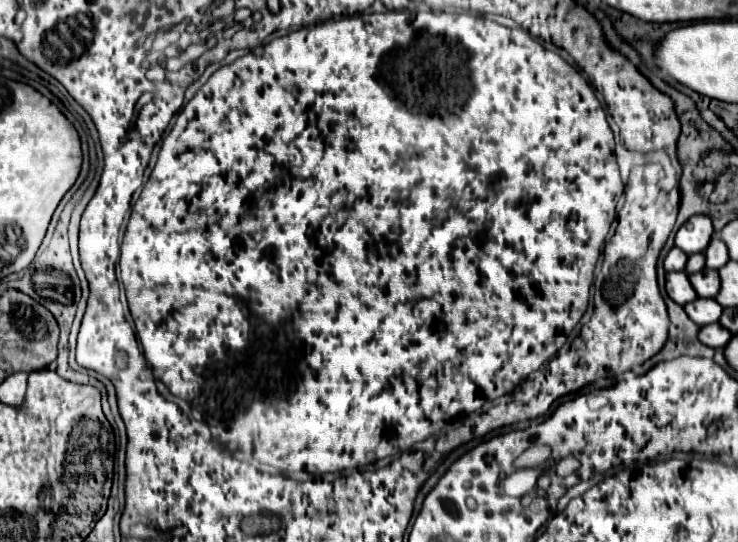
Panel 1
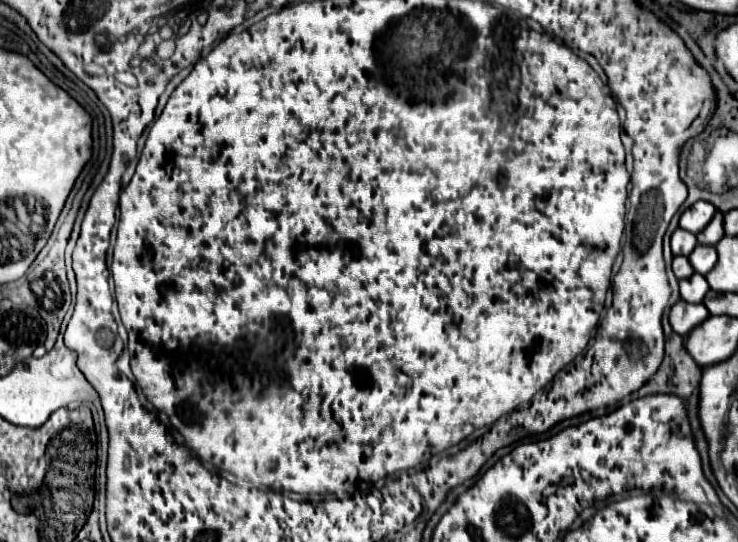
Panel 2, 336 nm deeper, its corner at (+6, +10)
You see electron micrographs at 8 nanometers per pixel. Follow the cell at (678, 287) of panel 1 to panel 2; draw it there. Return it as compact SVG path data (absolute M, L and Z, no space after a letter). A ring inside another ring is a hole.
M674 256L672 270L674 270L674 274L676 274L676 278L678 278L678 280L680 280L680 278L688 278L688 276L692 276L692 274L694 274L692 264L690 264L690 262L688 262L688 258L684 258L684 256Z

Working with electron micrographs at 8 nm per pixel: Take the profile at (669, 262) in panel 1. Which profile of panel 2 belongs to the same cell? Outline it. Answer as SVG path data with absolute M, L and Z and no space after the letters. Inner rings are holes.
M678 228L674 234L672 234L672 254L674 256L678 256L678 254L682 254L682 256L690 256L690 252L696 248L696 236L692 234L692 232L688 232L688 230L682 230L682 228Z

